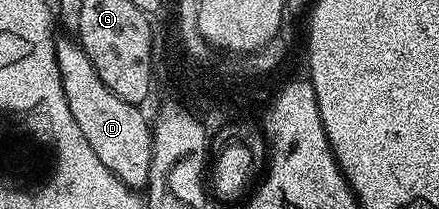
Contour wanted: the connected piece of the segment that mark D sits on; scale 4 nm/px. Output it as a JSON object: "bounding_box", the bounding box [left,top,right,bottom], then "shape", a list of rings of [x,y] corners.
{"bounding_box":[55,36,153,188],"shape":[[[61,36],[56,39],[56,44],[55,60],[59,66],[63,96],[67,98],[67,108],[71,108],[71,116],[75,116],[75,124],[79,124],[79,132],[83,132],[95,156],[103,160],[105,167],[123,185],[130,188],[148,187],[153,155],[150,119],[145,119],[140,105],[115,96],[115,92],[111,92],[111,88],[99,80],[99,72],[95,72],[95,64],[91,64],[80,41]]]}

